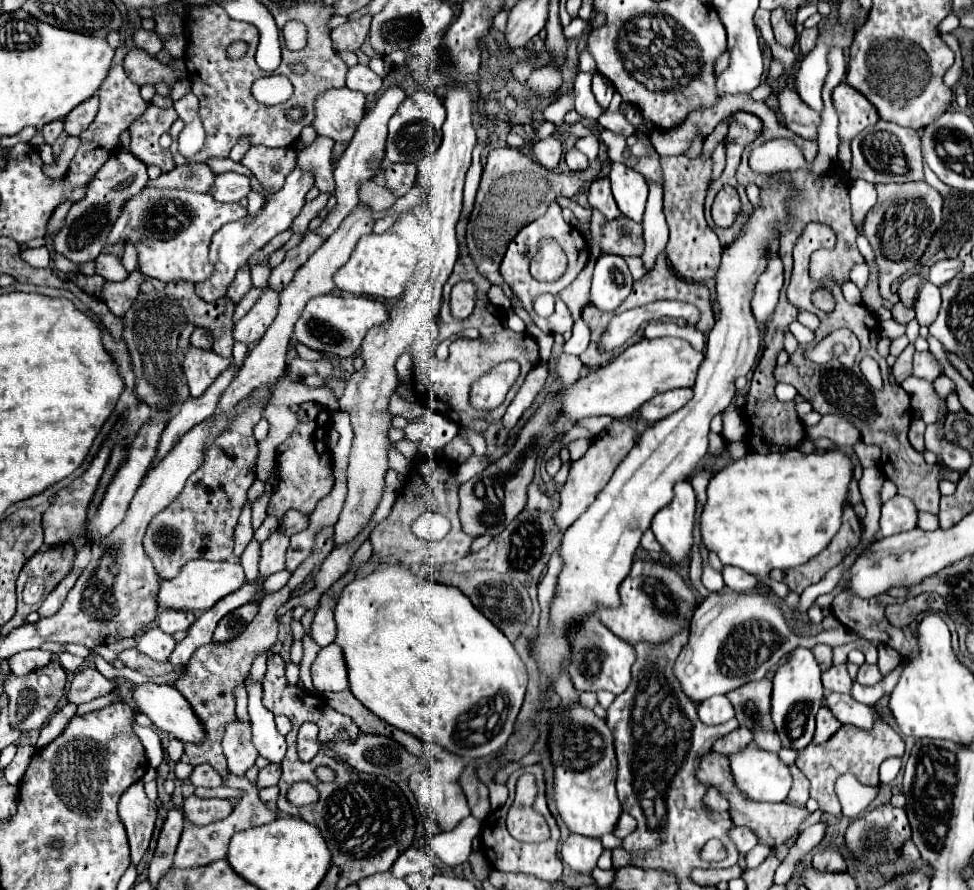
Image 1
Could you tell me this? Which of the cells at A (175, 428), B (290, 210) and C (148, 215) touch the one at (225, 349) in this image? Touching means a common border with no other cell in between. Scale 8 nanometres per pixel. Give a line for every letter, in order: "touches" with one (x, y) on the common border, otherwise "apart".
A: touches (179, 406)
B: touches (202, 298)
C: touches (177, 281)

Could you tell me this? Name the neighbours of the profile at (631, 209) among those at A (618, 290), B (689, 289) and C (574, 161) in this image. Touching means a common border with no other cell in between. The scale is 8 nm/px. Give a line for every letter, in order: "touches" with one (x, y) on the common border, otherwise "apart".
A: apart
B: apart
C: apart

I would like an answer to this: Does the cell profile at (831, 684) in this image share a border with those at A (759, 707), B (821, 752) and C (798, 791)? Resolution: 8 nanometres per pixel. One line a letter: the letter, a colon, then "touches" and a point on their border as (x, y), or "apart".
A: apart
B: apart
C: apart

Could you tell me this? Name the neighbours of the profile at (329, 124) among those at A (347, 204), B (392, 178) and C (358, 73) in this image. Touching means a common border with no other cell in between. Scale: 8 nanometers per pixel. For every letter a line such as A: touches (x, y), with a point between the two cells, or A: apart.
A: touches (357, 126)
B: apart
C: touches (356, 90)

